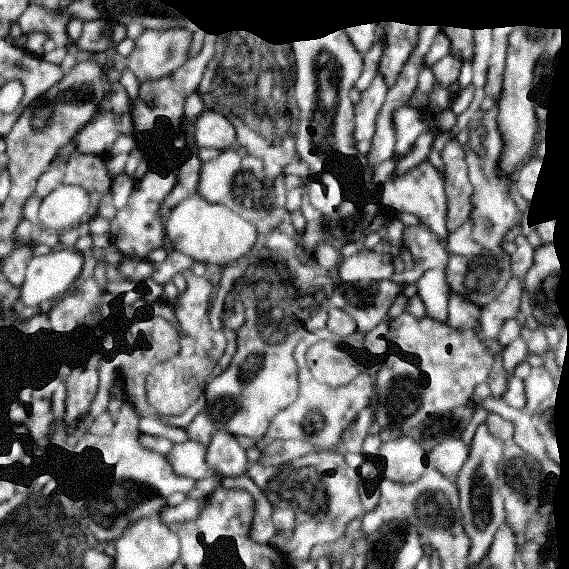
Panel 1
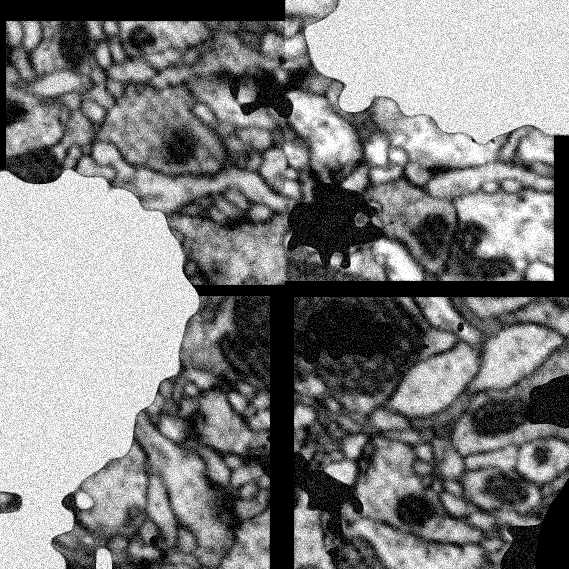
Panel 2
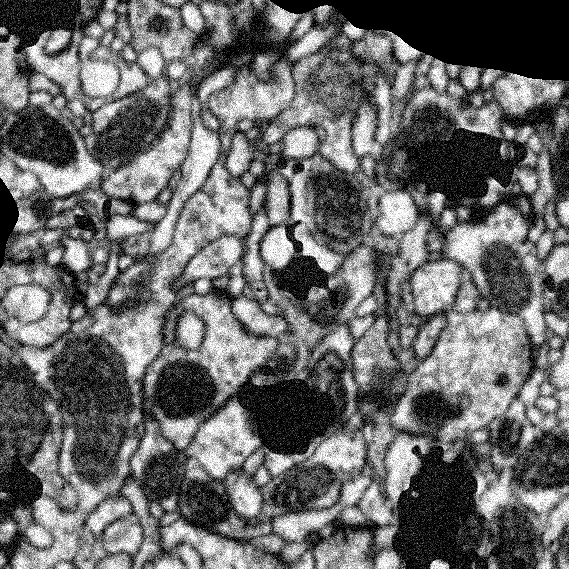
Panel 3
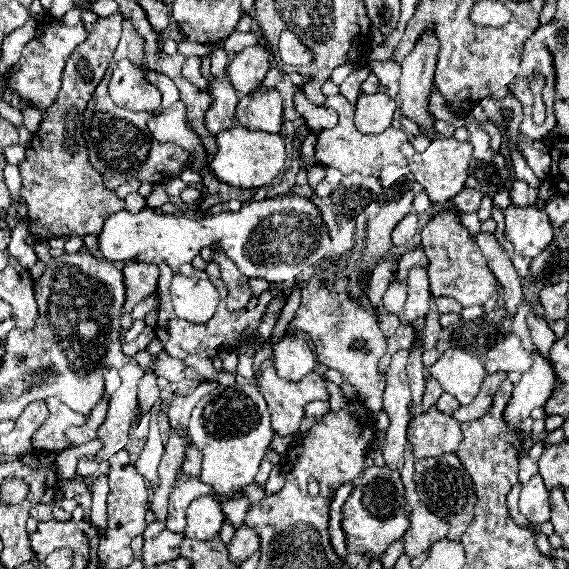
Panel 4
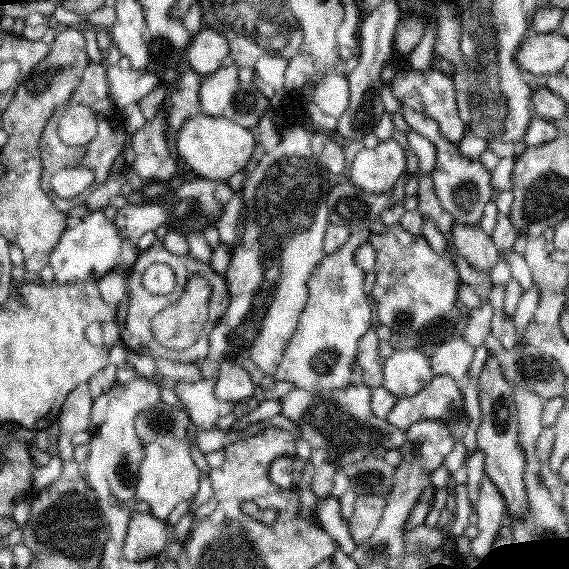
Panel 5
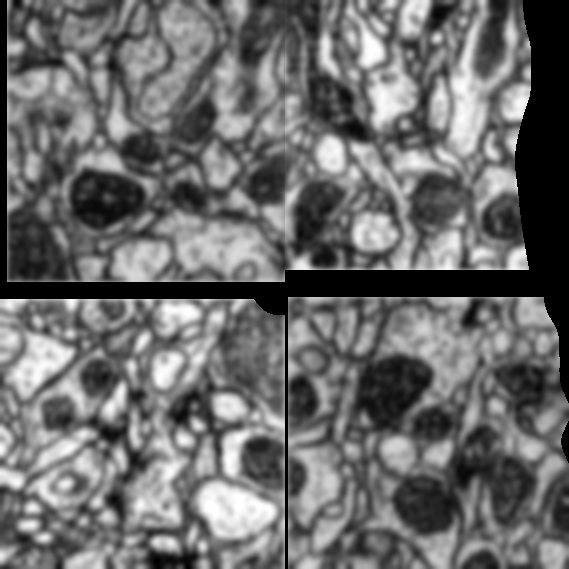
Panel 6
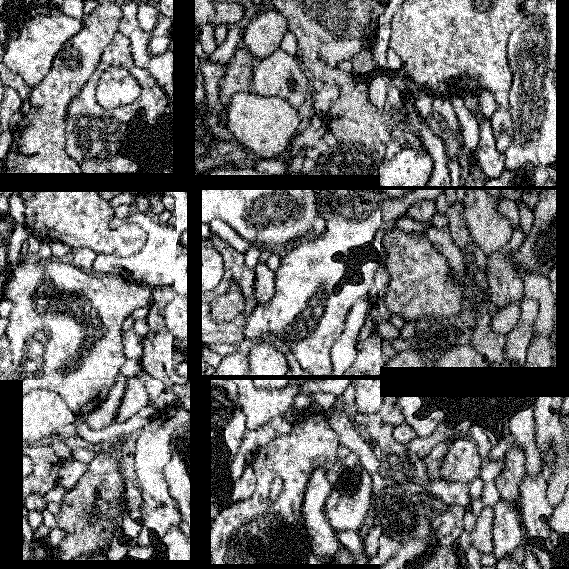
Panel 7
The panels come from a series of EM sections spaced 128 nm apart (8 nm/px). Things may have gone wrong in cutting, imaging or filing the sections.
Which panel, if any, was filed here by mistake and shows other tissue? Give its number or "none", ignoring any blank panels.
2

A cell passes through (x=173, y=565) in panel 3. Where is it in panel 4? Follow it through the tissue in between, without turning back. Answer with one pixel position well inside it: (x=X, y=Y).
(x=231, y=427)

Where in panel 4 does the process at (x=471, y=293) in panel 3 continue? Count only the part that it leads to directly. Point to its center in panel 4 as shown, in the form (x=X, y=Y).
(x=554, y=298)

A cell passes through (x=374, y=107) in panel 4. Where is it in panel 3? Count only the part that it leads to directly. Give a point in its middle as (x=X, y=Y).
(x=398, y=215)

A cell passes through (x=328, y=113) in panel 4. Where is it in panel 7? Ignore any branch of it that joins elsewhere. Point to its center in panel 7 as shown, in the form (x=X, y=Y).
(x=323, y=99)

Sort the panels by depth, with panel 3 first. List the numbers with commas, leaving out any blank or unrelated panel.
3, 6, 1, 5, 7, 4

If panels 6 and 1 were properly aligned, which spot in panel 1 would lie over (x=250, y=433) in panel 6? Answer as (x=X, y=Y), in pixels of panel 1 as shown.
(x=241, y=160)

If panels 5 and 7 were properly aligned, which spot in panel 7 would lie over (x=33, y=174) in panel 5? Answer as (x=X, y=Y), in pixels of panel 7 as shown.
(x=66, y=147)

